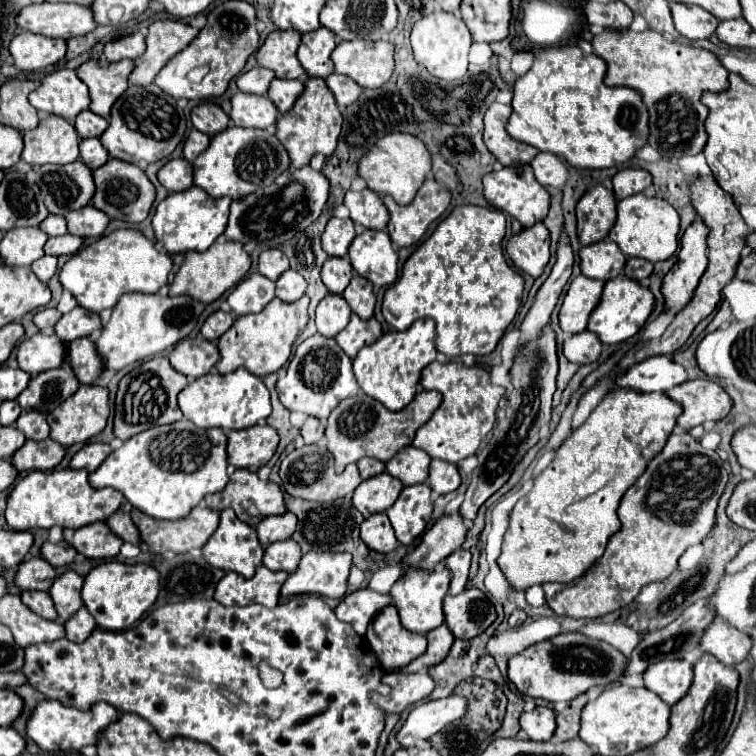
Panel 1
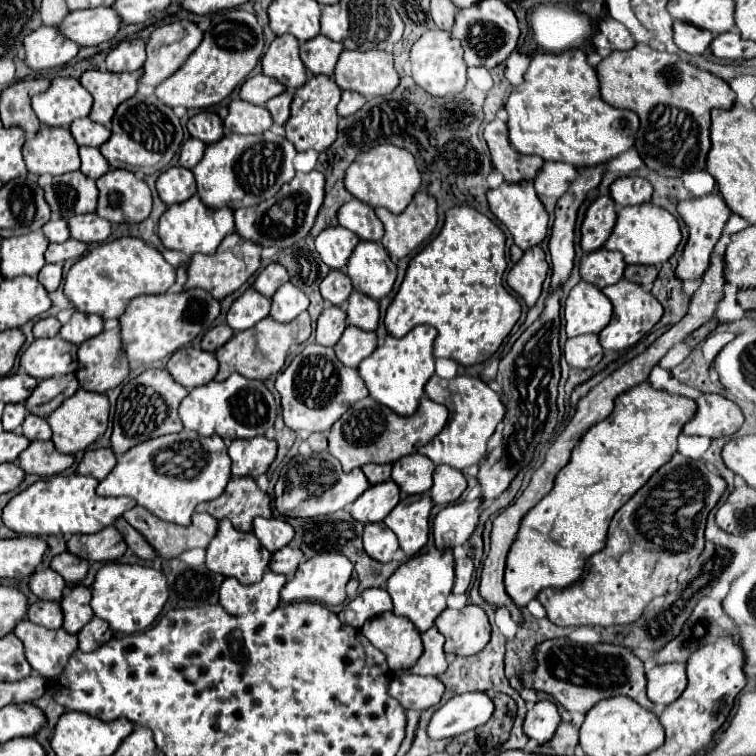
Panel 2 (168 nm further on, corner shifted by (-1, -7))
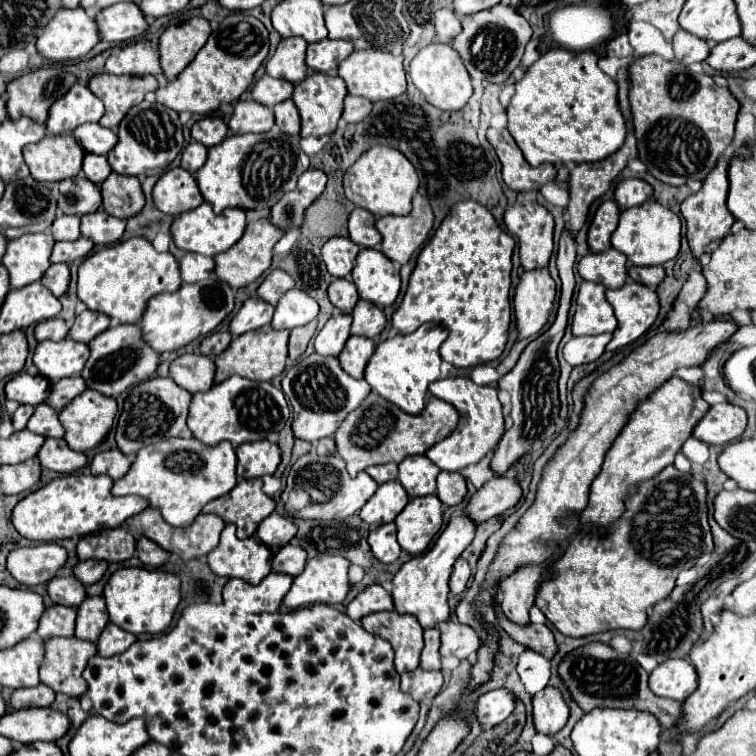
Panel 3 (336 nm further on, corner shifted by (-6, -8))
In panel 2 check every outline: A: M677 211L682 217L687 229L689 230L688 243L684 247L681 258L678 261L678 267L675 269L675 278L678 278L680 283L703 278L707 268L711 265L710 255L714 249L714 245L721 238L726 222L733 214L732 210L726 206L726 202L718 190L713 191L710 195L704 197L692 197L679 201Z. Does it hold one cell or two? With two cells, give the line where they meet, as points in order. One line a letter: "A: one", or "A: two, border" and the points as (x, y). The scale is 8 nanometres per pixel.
A: one

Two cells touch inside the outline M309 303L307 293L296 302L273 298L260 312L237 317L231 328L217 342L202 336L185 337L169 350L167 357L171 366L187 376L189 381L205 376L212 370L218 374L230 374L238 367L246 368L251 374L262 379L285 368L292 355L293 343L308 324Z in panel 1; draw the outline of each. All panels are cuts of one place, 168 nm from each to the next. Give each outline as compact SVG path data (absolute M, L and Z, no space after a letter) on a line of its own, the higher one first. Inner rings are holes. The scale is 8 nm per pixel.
M307 293L296 302L285 302L276 297L260 312L237 317L231 328L217 341L220 358L213 370L218 374L230 374L242 367L261 379L283 370L292 355L293 343L308 324L309 303Z
M202 336L185 337L169 350L167 357L177 372L193 381L214 369L220 352L216 341L207 340Z

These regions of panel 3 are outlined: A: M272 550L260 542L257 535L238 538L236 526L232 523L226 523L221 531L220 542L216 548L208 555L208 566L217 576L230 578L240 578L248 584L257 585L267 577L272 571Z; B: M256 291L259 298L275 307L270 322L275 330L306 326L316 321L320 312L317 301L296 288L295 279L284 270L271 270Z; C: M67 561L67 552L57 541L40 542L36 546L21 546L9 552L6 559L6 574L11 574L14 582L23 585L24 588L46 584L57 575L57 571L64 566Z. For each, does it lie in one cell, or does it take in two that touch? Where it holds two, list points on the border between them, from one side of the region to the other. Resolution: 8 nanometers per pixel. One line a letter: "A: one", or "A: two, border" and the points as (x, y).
A: one
B: two, border (295, 287), (291, 287), (278, 300), (275, 307)
C: one

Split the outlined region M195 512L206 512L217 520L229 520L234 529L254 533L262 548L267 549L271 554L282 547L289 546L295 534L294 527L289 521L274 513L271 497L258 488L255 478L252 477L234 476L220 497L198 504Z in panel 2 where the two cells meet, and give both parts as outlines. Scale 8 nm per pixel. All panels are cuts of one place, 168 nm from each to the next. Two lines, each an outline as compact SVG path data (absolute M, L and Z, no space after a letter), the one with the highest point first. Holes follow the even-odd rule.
M236 476L231 478L220 497L198 504L195 512L229 520L234 529L242 532L252 532L255 517L275 515L271 497L258 488L255 478Z
M275 514L272 518L255 517L252 533L260 541L262 548L272 554L291 544L295 530L285 517Z

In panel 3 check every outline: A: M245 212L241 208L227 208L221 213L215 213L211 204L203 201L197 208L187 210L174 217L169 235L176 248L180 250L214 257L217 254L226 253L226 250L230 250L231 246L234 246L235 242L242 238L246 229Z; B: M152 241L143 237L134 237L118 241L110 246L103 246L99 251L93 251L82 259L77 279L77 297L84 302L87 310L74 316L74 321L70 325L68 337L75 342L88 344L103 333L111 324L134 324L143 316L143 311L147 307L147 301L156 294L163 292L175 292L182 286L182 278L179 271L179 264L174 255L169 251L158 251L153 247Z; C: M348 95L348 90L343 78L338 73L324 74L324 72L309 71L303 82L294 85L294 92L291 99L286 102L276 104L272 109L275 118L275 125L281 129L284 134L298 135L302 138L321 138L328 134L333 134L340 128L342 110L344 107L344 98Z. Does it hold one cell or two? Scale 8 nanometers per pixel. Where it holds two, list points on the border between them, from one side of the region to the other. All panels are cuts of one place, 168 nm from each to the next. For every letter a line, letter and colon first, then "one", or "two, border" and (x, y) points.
A: one
B: two, border (87, 309), (104, 313), (111, 323)
C: two, border (291, 98), (299, 115), (298, 134)

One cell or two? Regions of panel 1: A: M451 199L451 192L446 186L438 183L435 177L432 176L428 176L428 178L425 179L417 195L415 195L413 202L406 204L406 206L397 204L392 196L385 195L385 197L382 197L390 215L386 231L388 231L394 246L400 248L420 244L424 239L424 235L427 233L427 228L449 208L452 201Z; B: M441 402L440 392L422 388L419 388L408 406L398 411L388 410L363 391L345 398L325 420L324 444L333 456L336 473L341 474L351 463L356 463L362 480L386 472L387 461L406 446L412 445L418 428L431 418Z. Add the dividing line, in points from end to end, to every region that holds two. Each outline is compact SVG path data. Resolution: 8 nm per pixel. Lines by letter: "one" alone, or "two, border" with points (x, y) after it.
A: one
B: two, border (356, 463), (366, 456), (385, 463)

